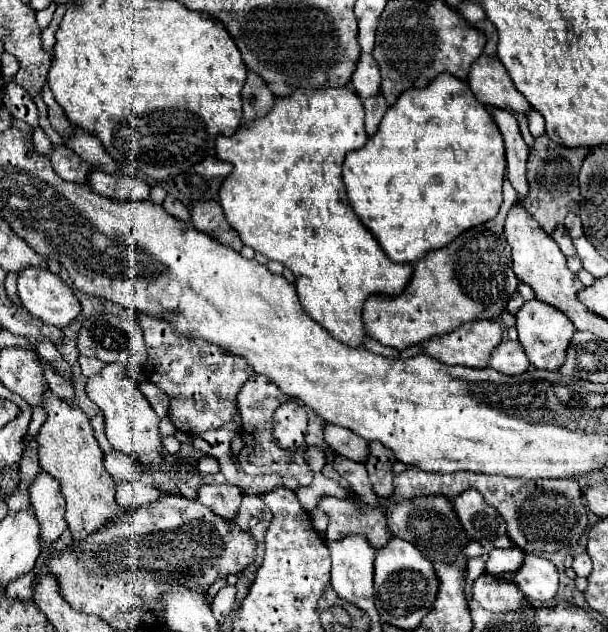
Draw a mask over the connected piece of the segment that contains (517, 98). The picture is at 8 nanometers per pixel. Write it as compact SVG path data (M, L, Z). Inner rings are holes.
M480 56L468 76L470 90L484 106L506 108L526 114L530 110L528 100L514 88L508 72L496 56Z

